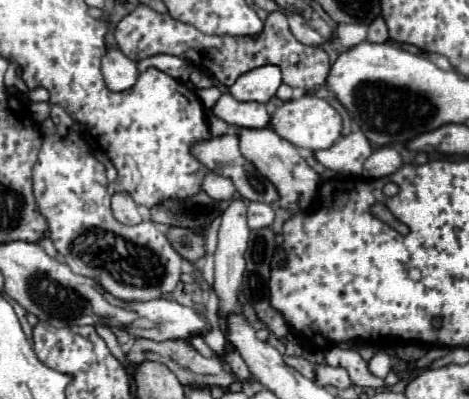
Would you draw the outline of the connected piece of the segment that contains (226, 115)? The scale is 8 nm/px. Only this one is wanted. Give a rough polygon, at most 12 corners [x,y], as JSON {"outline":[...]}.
{"outline":[[223,93],[211,111],[231,127],[267,127],[265,105]]}

